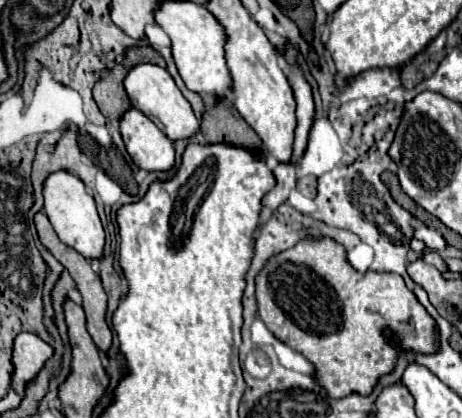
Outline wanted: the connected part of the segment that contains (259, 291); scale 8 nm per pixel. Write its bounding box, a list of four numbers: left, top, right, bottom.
[256,239,440,397]

